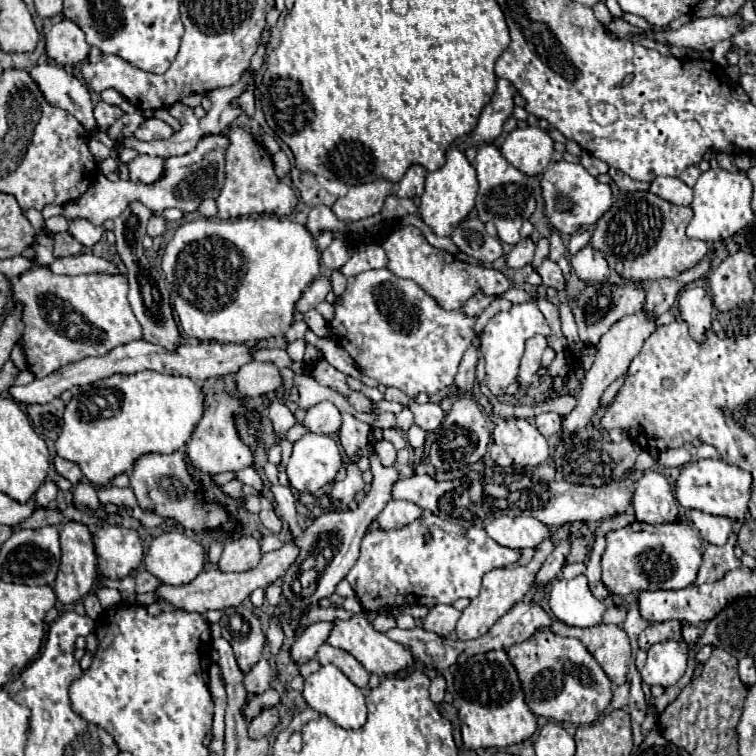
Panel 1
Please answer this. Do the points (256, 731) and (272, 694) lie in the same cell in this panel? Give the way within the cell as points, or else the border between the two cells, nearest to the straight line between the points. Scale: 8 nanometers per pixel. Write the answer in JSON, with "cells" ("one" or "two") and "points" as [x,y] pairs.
{"cells":"two","points":[[248,723],[252,719],[254,719],[254,717],[257,717],[264,709],[280,707]]}

